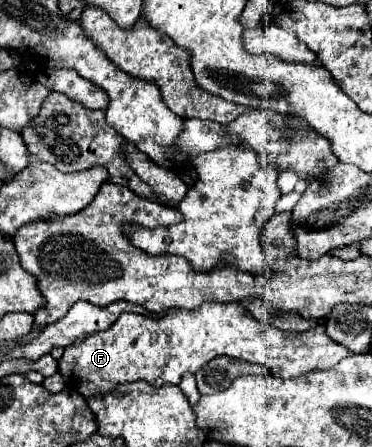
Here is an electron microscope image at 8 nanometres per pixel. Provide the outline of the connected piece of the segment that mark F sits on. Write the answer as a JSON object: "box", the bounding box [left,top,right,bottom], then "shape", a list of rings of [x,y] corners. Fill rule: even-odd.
{"box":[59,302,349,398],"shape":[[[205,302],[199,308],[193,310],[167,310],[165,316],[161,318],[149,318],[143,314],[135,312],[123,312],[119,320],[97,334],[89,334],[83,340],[75,340],[75,344],[65,348],[63,358],[59,360],[59,372],[63,374],[67,386],[75,392],[81,392],[85,398],[109,392],[117,384],[127,384],[127,382],[137,382],[145,380],[153,386],[163,386],[165,382],[169,384],[179,384],[181,376],[185,372],[197,372],[201,370],[209,360],[215,356],[231,356],[247,362],[259,362],[271,370],[271,374],[281,376],[281,378],[297,378],[303,376],[315,368],[333,368],[349,356],[349,350],[345,346],[335,344],[327,334],[325,326],[317,324],[309,332],[283,332],[271,324],[265,324],[247,312],[239,304],[219,304],[219,302]]]}

